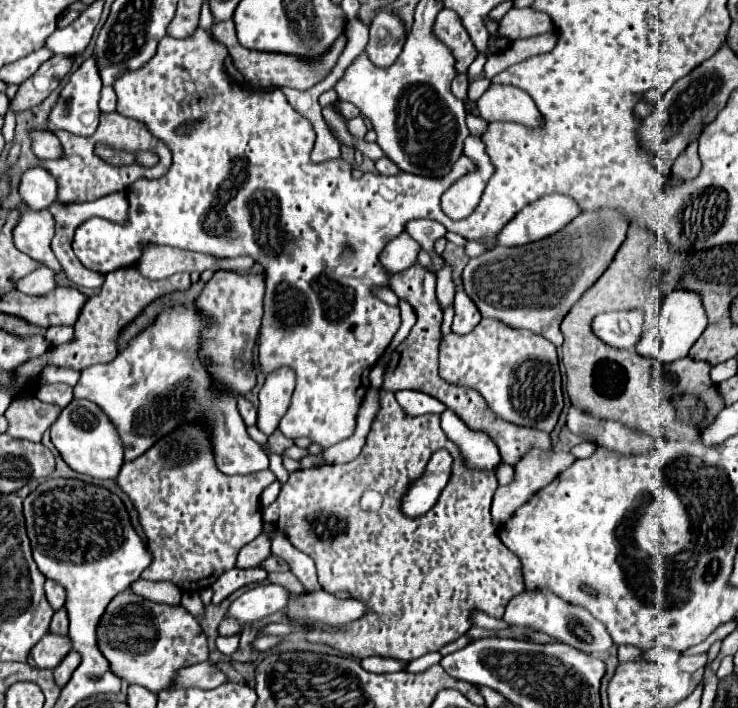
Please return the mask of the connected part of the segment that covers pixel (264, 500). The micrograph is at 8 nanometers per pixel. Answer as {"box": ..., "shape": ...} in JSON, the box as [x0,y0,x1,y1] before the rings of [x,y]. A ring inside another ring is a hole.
{"box":[260,480,282,507],"shape":[[[275,480],[270,486],[268,486],[262,494],[260,495],[260,503],[263,507],[267,507],[276,498],[278,497],[278,494],[280,493],[280,490],[282,488],[282,483],[278,482],[278,480]]]}

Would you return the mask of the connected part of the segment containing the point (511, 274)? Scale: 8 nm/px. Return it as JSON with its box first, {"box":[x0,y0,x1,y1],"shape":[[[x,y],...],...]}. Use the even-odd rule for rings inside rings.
{"box":[462,208,628,346],"shape":[[[600,208],[594,212],[580,212],[568,226],[564,226],[560,232],[544,240],[516,246],[516,248],[498,246],[490,252],[484,252],[472,258],[462,274],[464,290],[468,292],[468,296],[472,296],[472,300],[476,302],[484,318],[498,318],[512,328],[532,330],[548,338],[554,346],[562,346],[564,336],[562,336],[560,324],[564,316],[580,300],[582,288],[588,290],[600,278],[600,274],[610,266],[618,248],[626,240],[626,232],[628,232],[628,218],[622,212],[616,212],[610,208]]]}

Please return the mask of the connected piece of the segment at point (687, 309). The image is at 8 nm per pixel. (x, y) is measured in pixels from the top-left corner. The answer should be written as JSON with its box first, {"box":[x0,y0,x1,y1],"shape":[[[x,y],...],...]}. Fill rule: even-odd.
{"box":[636,290,708,362],"shape":[[[674,290],[660,302],[656,316],[646,314],[644,334],[642,334],[642,340],[636,344],[636,352],[644,358],[654,358],[658,362],[674,362],[674,360],[686,358],[688,350],[700,338],[706,324],[708,324],[708,318],[700,304],[700,296],[696,296],[694,292]]]}

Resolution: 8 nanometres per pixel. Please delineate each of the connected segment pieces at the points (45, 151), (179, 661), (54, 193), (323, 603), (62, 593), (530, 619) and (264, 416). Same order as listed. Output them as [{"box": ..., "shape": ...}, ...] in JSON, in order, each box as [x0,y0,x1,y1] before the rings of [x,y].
[{"box":[32,132,64,160],"shape":[[[32,132],[32,150],[40,160],[58,160],[64,156],[62,144],[50,132]]]},{"box":[98,590,208,692],"shape":[[[132,590],[120,592],[108,604],[108,608],[100,620],[98,636],[100,636],[100,650],[104,652],[106,660],[110,662],[112,672],[116,672],[116,676],[126,680],[128,684],[140,684],[152,692],[162,692],[162,690],[172,688],[172,684],[176,684],[178,670],[208,660],[206,634],[202,632],[198,620],[186,608],[150,602],[150,600],[134,594]]]},{"box":[20,168,58,210],"shape":[[[30,168],[22,176],[20,196],[28,204],[28,208],[44,210],[58,198],[58,184],[46,168]]]},{"box":[288,590,368,624],"shape":[[[318,590],[304,596],[294,596],[288,610],[294,618],[308,616],[328,624],[348,624],[362,618],[368,606],[362,600],[338,600],[336,596]]]},{"box":[46,580,66,610],"shape":[[[46,580],[46,596],[48,596],[48,602],[52,604],[52,608],[60,610],[66,600],[66,590],[54,580]]]},{"box":[504,588,614,654],"shape":[[[540,588],[540,590],[528,590],[528,592],[522,592],[522,594],[514,596],[508,602],[508,606],[506,606],[504,620],[510,626],[522,626],[522,628],[544,632],[544,634],[556,638],[558,642],[570,644],[570,646],[574,646],[578,650],[584,650],[586,654],[606,652],[614,644],[612,638],[610,638],[610,634],[608,634],[608,630],[606,630],[606,626],[600,620],[596,620],[586,608],[570,604],[570,602],[562,600],[560,596],[556,596],[554,592],[544,590],[544,588]]]},{"box":[256,368,294,436],"shape":[[[278,368],[276,372],[272,372],[272,376],[266,376],[266,382],[260,390],[260,406],[258,406],[258,422],[256,426],[270,436],[282,416],[286,414],[288,406],[290,406],[290,398],[294,392],[294,376],[292,372],[288,372],[288,368]]]}]

